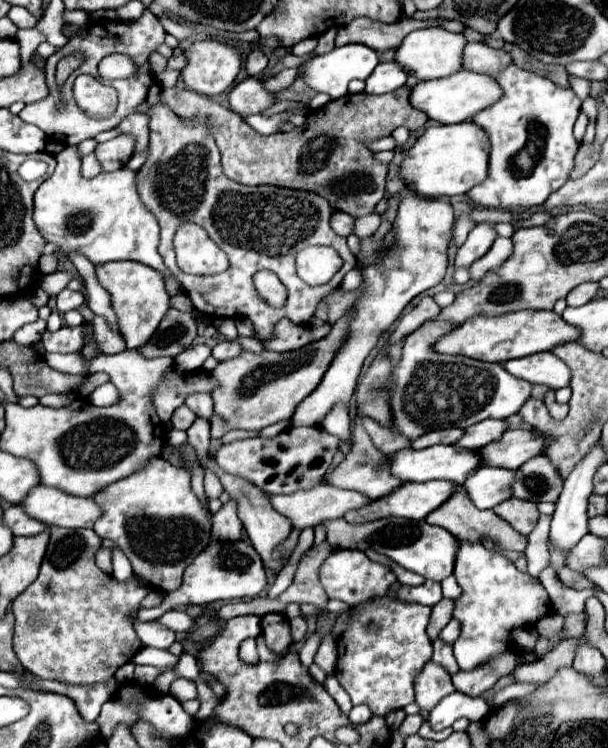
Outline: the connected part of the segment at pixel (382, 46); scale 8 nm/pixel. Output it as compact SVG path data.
M357 17L349 25L341 27L337 33L337 45L349 45L349 43L363 43L369 45L371 49L387 51L387 49L397 49L401 41L415 29L425 29L425 27L437 27L447 19L427 19L427 21L417 21L413 17L403 17L391 25L369 19L369 17Z

